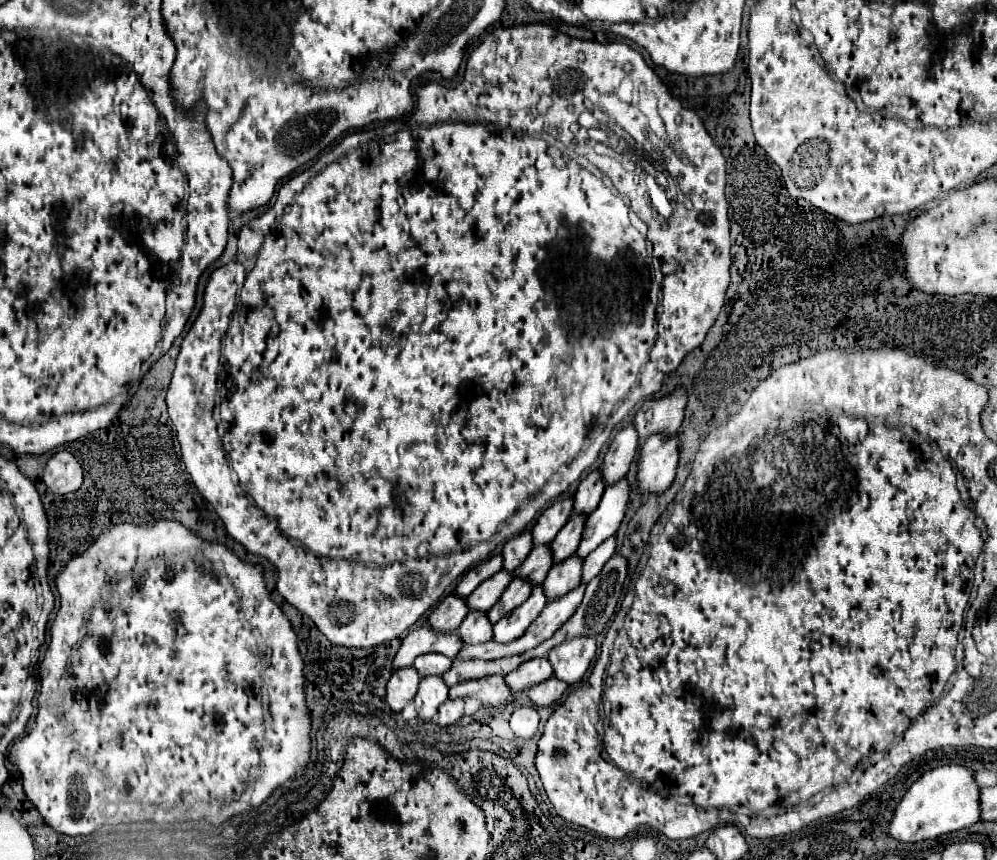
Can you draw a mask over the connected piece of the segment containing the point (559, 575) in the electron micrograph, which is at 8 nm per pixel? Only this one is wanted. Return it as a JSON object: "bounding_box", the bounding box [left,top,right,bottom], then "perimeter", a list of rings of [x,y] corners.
{"bounding_box":[543,553,583,601],"perimeter":[[[577,553],[569,555],[565,561],[559,561],[551,567],[547,579],[543,581],[549,601],[565,595],[565,591],[571,591],[573,587],[579,585],[581,567],[583,567],[583,559]]]}

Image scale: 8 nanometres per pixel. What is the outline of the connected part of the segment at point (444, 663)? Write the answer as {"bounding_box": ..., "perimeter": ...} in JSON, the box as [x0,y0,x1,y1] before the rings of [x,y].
{"bounding_box":[413,653,451,677],"perimeter":[[[425,653],[425,655],[419,655],[413,665],[415,665],[415,669],[419,671],[421,677],[425,677],[425,675],[443,675],[445,669],[449,669],[451,659],[441,655],[441,653]]]}

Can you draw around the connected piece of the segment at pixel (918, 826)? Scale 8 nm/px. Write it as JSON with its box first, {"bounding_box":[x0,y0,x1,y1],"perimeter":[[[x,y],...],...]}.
{"bounding_box":[889,765,981,843],"perimeter":[[[943,765],[927,771],[909,787],[905,797],[897,805],[895,817],[889,825],[889,835],[905,843],[915,843],[939,837],[943,833],[959,831],[963,827],[971,827],[981,821],[979,795],[981,791],[973,777],[973,771],[963,765]]]}

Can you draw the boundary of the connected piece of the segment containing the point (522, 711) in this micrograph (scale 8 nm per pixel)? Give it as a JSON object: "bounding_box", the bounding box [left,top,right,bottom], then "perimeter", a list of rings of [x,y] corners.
{"bounding_box":[511,705,539,739],"perimeter":[[[521,705],[513,711],[511,719],[511,729],[517,737],[523,739],[531,739],[537,733],[537,725],[539,725],[539,713],[533,705]]]}

